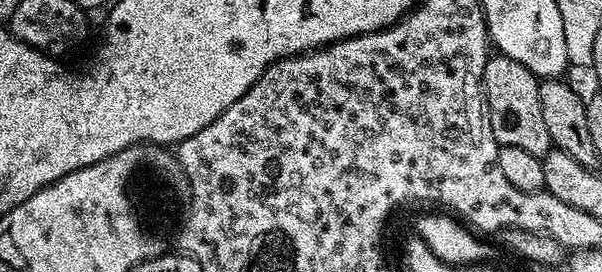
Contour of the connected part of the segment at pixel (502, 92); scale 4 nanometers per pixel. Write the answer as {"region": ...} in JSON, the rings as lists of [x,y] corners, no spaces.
{"region":[[[496,53],[488,57],[483,73],[483,97],[487,100],[487,115],[493,128],[493,136],[500,146],[521,148],[524,152],[533,152],[533,156],[542,158],[552,150],[549,127],[541,116],[540,79],[536,78],[525,64],[509,60],[509,56]]]}

